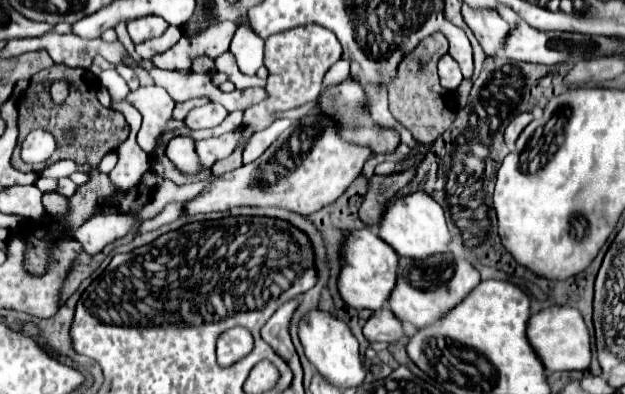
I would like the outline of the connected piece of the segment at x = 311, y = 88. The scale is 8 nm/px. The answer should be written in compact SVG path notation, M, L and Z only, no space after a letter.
M305 24L305 26L297 26L279 34L273 34L265 40L265 68L269 70L267 76L267 98L263 102L259 102L257 106L251 106L245 110L245 118L243 124L239 128L235 128L233 132L227 132L219 138L209 138L209 140L199 140L195 144L199 160L203 166L211 168L215 160L229 156L235 146L243 140L247 140L251 134L255 134L257 130L267 128L273 118L271 114L277 110L289 110L295 106L301 106L313 98L319 96L321 92L321 80L325 76L325 72L341 58L341 46L339 40L335 38L335 34L327 28L319 28L317 24Z

